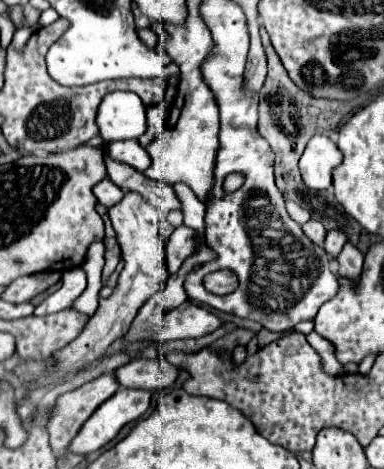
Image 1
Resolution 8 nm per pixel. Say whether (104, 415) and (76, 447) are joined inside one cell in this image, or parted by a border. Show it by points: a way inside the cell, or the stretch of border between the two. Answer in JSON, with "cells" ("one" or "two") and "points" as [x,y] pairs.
{"cells":"one","points":[[89,431]]}

